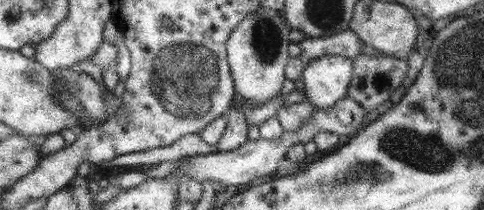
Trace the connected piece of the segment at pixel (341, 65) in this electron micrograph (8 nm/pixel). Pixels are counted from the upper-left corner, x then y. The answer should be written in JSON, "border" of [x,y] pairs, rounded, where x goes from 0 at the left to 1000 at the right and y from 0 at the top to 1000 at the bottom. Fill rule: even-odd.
{"border":[[[705,262],[665,267],[640,286],[626,333],[628,443],[651,514],[688,514],[692,490],[717,467],[729,371],[729,281]]]}

